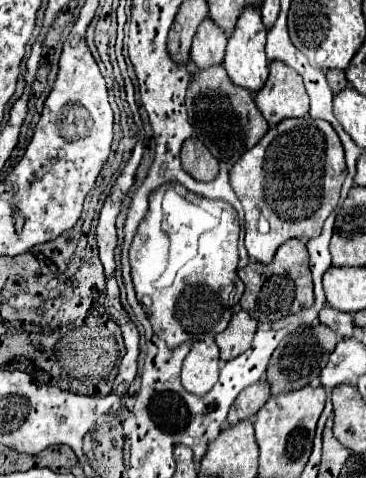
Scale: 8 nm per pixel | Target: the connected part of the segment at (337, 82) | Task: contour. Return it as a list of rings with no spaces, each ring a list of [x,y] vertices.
[[[329,69],[327,81],[329,81],[329,87],[331,87],[333,93],[339,93],[347,87],[347,79],[345,79],[345,73],[341,69]]]

